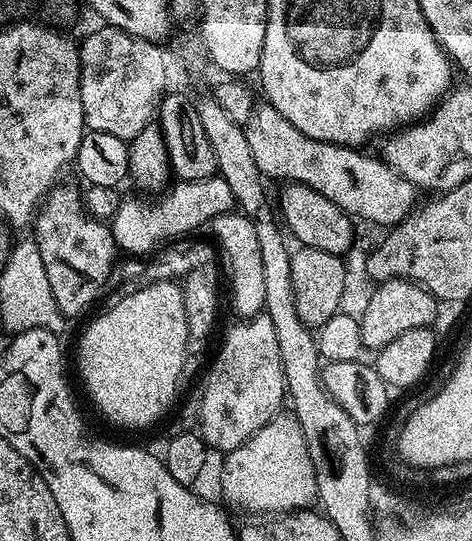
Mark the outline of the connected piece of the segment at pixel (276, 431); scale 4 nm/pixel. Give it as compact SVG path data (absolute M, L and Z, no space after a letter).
M277 414L242 446L223 457L220 488L236 508L244 512L295 513L311 509L317 503L316 467L304 442L304 432L295 415Z

